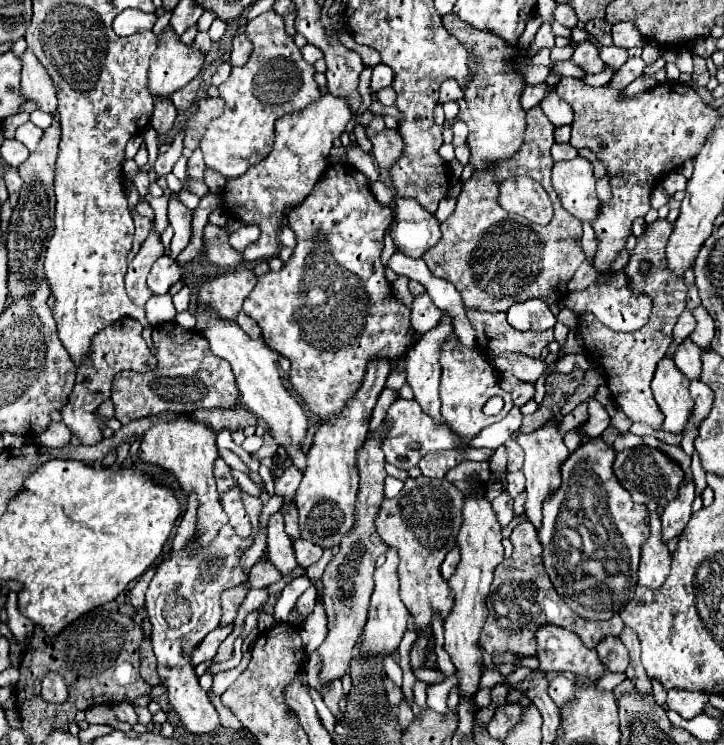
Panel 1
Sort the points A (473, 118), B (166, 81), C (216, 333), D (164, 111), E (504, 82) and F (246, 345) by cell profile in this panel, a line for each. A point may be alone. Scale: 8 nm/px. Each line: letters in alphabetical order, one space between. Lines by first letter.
A E
B
C F
D

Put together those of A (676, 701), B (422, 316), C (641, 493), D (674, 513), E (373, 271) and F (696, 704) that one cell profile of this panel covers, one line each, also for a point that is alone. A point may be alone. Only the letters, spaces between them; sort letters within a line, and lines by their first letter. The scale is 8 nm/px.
A F
B
C
D
E

